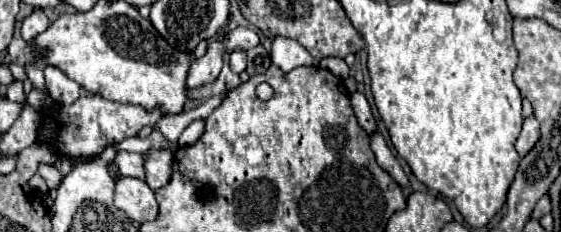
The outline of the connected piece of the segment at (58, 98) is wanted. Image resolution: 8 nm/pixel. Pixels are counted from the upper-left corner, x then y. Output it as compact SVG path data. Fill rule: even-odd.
M47 66L43 72L47 90L57 104L73 104L79 98L81 86L75 80L71 80L65 72L61 72L55 66Z

